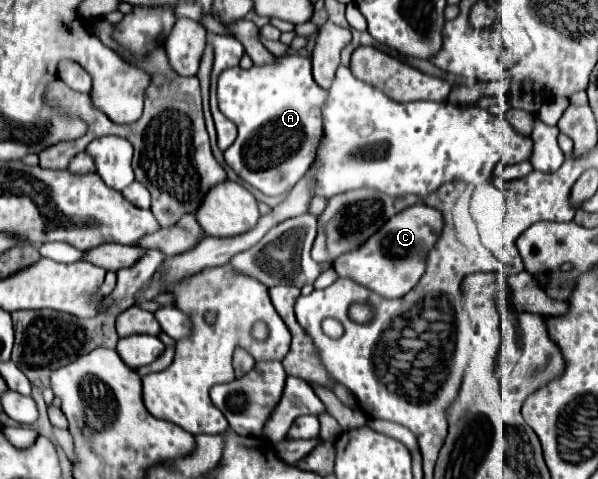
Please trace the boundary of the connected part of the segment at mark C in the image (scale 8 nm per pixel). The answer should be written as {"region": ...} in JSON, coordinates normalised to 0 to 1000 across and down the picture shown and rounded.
{"region":[[[692,426],[682,438],[659,447],[605,514],[565,534],[555,547],[555,559],[565,568],[565,576],[589,580],[642,622],[672,622],[709,572],[709,539],[739,489],[739,472],[739,447],[729,434]]]}

